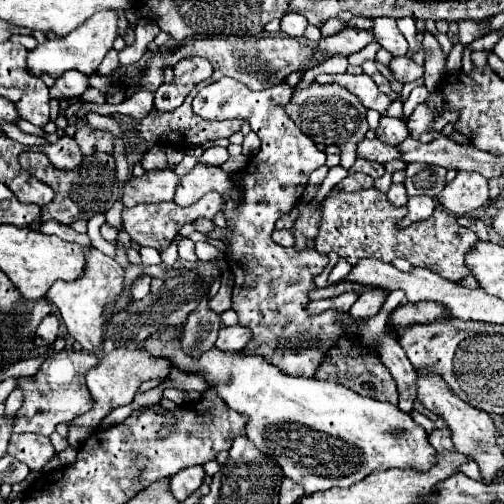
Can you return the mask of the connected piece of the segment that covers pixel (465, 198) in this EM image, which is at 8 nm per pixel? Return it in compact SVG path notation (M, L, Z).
M459 171L457 177L439 193L437 199L447 211L455 215L467 215L489 201L487 179L479 173Z

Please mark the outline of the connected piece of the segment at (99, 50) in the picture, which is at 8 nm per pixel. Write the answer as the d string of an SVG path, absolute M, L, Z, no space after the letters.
M113 11L95 13L95 17L87 19L79 29L71 31L67 37L49 39L49 41L37 45L33 51L29 51L27 53L27 71L33 73L35 77L41 77L47 73L55 79L69 69L77 69L85 75L91 75L101 65L105 53L113 47L115 35L117 35L117 15Z

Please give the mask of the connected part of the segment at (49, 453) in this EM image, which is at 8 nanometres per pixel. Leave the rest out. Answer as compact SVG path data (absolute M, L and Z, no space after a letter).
M13 433L9 439L9 451L11 457L25 463L29 469L39 471L43 465L55 455L55 449L49 441L49 437L35 435L35 433Z

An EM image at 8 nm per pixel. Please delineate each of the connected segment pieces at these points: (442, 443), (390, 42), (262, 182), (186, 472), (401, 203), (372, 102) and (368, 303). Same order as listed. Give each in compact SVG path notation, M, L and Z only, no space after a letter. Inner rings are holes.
M437 427L433 429L433 433L429 435L429 443L437 449L437 453L445 453L445 451L455 451L453 443L451 443L451 431L447 427Z
M389 17L375 19L373 33L375 33L379 45L385 47L391 55L395 55L395 57L407 55L407 41L401 35L401 31L397 29L397 23L393 19L389 19Z
M219 79L215 83L205 85L193 99L193 111L203 117L203 119L245 119L251 129L259 135L261 139L261 149L255 157L249 159L249 165L235 175L225 175L225 171L221 167L205 167L205 165L195 165L177 185L175 189L175 203L181 207L187 207L191 203L195 203L203 197L209 189L229 197L229 227L231 233L223 239L223 243L227 243L227 263L233 271L233 309L239 315L239 325L251 329L251 341L247 343L247 347L243 349L245 355L259 355L263 357L267 363L279 367L283 373L287 375L301 375L301 377L315 377L315 371L321 367L321 363L325 361L327 353L335 347L335 343L343 337L343 339L351 339L355 347L361 347L363 353L373 353L373 349L369 345L365 345L359 339L359 331L355 325L351 327L343 327L343 313L335 311L335 309L327 309L319 315L307 315L305 309L309 305L309 291L315 289L313 277L315 277L315 267L321 271L327 263L329 257L323 253L317 253L315 249L287 249L277 245L271 239L271 233L275 229L275 221L289 213L295 207L295 201L299 201L303 197L305 185L309 181L309 173L315 171L317 167L325 165L325 153L319 151L315 147L315 143L311 141L311 137L307 137L285 113L285 105L291 99L293 89L287 83L279 83L273 85L271 89L263 89L263 91L251 91L247 89L243 83L235 81L235 79ZM233 187L241 187L241 203L231 201L231 189Z
M201 465L187 467L169 479L169 491L177 501L185 501L193 491L199 489L199 485L203 483L203 477L205 477L205 471Z
M393 183L391 189L387 191L387 199L395 205L395 207L405 207L407 205L407 193L405 193L405 187L401 183Z
M345 73L345 75L319 75L315 81L317 83L339 83L347 91L355 93L355 97L359 97L363 107L375 109L379 113L383 113L391 103L387 95L379 93L375 81L365 73L361 73L361 75L349 75L349 73Z
M371 289L367 293L361 293L349 313L355 319L369 319L369 317L373 317L373 315L379 313L379 309L383 307L387 295L389 293L387 291L381 291L381 289Z

